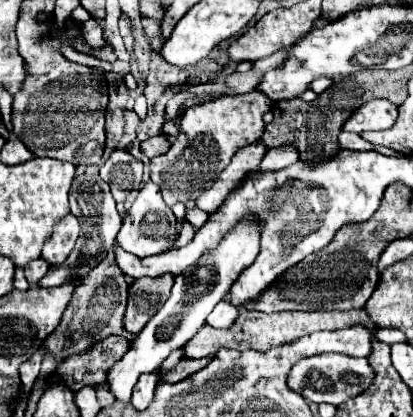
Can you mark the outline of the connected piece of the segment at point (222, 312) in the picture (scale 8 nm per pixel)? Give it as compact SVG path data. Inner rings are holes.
M221 301L215 305L215 309L211 311L211 315L207 317L207 325L215 327L215 329L227 329L235 323L235 319L239 317L239 311L227 303L227 301Z

